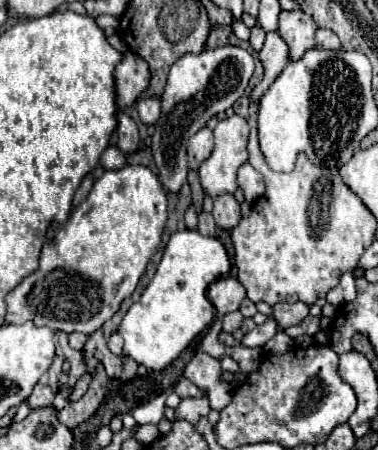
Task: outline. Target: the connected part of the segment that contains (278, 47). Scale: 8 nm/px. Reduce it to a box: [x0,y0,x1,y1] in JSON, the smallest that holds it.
[249,33,289,103]

